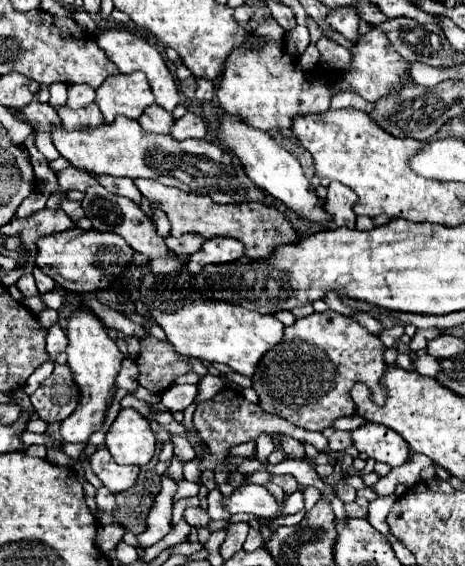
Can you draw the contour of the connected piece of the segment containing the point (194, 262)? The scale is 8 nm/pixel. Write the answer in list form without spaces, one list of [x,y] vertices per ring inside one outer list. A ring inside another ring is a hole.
[[[210,239],[204,241],[200,251],[190,257],[187,264],[188,272],[200,273],[206,265],[218,265],[218,263],[232,263],[244,255],[244,247],[238,239]]]

